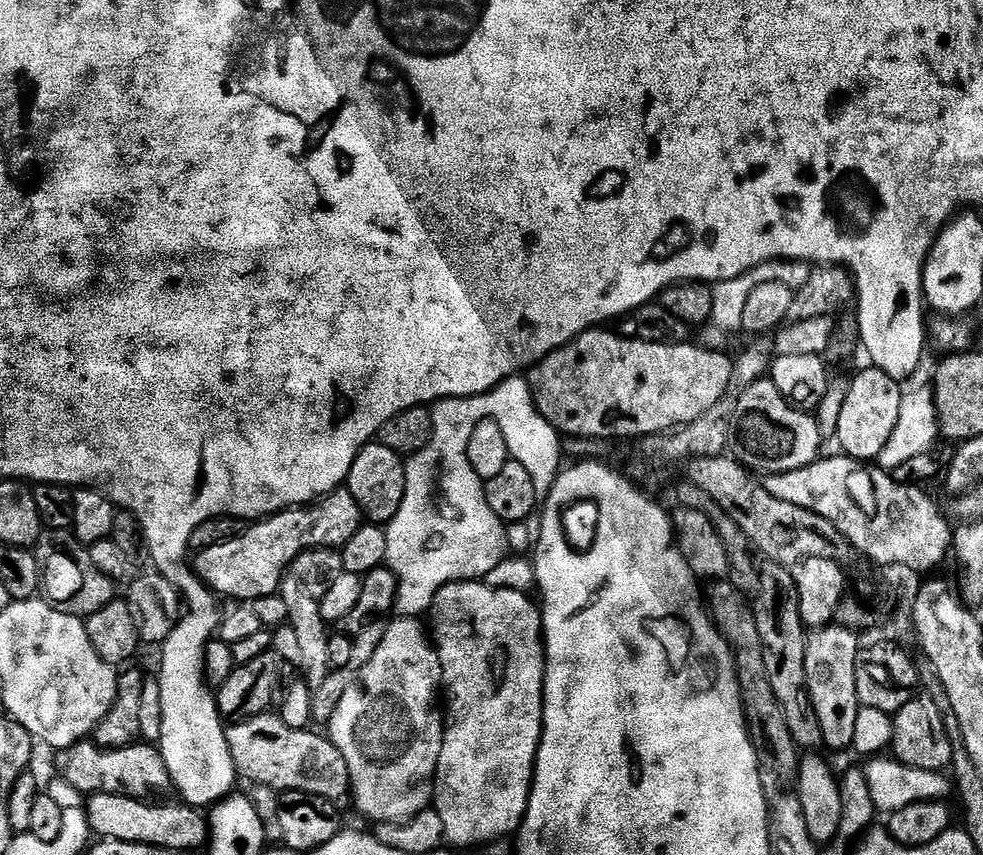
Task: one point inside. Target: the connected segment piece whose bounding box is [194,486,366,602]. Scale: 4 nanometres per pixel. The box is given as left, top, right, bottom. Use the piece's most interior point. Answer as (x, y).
(245, 568)

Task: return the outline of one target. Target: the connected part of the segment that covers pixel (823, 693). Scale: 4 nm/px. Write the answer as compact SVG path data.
M825 626L815 629L804 642L808 697L814 714L818 714L818 726L822 726L823 747L836 752L851 749L854 725L862 706L855 686L855 658L862 647L860 640L849 628Z

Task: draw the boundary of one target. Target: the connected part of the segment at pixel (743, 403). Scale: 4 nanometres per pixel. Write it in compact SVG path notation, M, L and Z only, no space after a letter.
M770 378L754 382L739 393L736 409L731 409L730 452L745 468L756 474L789 472L810 466L821 455L820 425L815 415L792 407Z

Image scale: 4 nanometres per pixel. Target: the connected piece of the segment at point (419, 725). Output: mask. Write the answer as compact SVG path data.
M396 618L384 629L384 637L380 645L371 658L366 662L366 666L361 670L355 684L351 684L342 694L338 701L338 710L334 710L330 721L330 739L334 746L346 758L346 766L350 770L352 787L350 789L351 799L356 799L356 808L364 816L369 816L372 822L383 822L385 824L399 824L401 820L409 820L412 816L429 807L432 804L432 782L436 779L436 767L438 766L438 754L442 750L442 738L444 737L444 725L441 713L436 713L436 696L438 700L438 681L440 680L440 660L436 656L436 649L430 643L430 636L427 631L420 629L421 621L416 618Z

